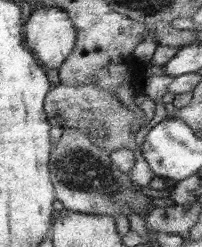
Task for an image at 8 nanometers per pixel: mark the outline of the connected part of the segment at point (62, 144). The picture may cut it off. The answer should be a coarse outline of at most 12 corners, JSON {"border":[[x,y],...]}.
{"border":[[75,128],[48,169],[64,209],[146,217],[158,202]]}

